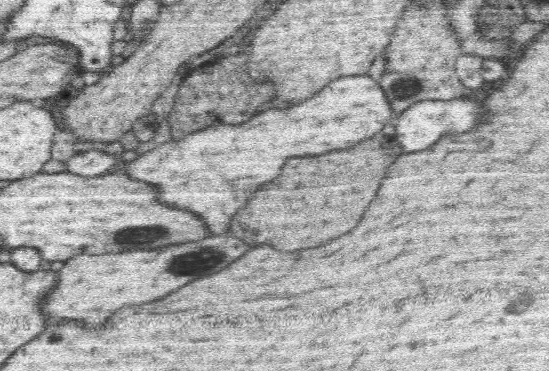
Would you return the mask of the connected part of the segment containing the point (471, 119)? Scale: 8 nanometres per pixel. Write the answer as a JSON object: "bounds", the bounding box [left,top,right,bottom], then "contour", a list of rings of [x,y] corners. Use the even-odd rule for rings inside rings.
{"bounds":[396,98,484,152],"contour":[[[466,98],[445,101],[424,99],[413,104],[414,106],[410,106],[398,116],[398,124],[396,124],[396,140],[402,144],[404,152],[420,152],[432,146],[434,142],[438,142],[440,136],[450,132],[468,132],[478,126],[480,114],[484,112],[478,102]]]}

